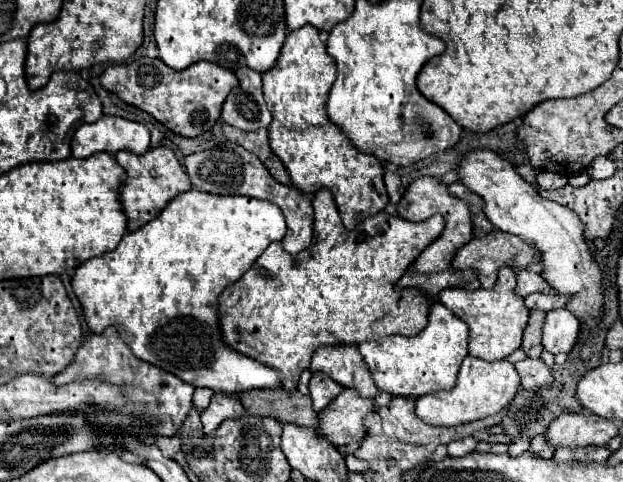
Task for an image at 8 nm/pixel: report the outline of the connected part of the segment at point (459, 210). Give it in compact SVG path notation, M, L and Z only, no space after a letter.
M421 176L421 178L413 180L411 186L407 188L405 196L401 198L399 206L397 206L397 214L401 218L405 218L405 220L411 220L411 222L423 222L425 218L429 218L433 214L441 214L445 218L447 226L445 226L441 238L437 238L415 260L413 268L417 272L441 272L441 270L449 268L451 260L457 254L457 250L461 250L473 238L473 224L471 224L471 208L469 208L469 204L465 204L465 200L459 200L457 196L453 196L447 190L447 184L441 178L435 178L435 176Z

